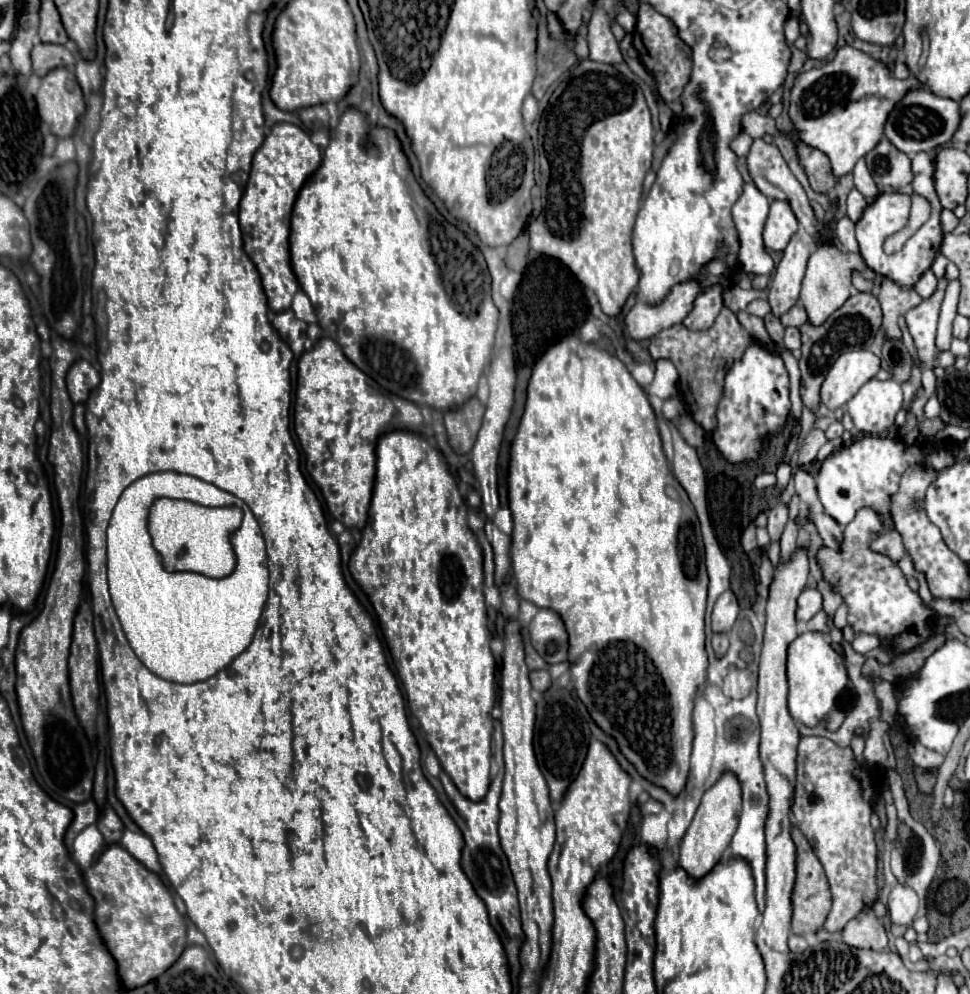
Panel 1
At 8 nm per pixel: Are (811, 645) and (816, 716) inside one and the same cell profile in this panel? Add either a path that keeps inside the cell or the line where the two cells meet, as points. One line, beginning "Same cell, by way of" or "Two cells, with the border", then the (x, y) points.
Same cell, by way of (812, 679)

